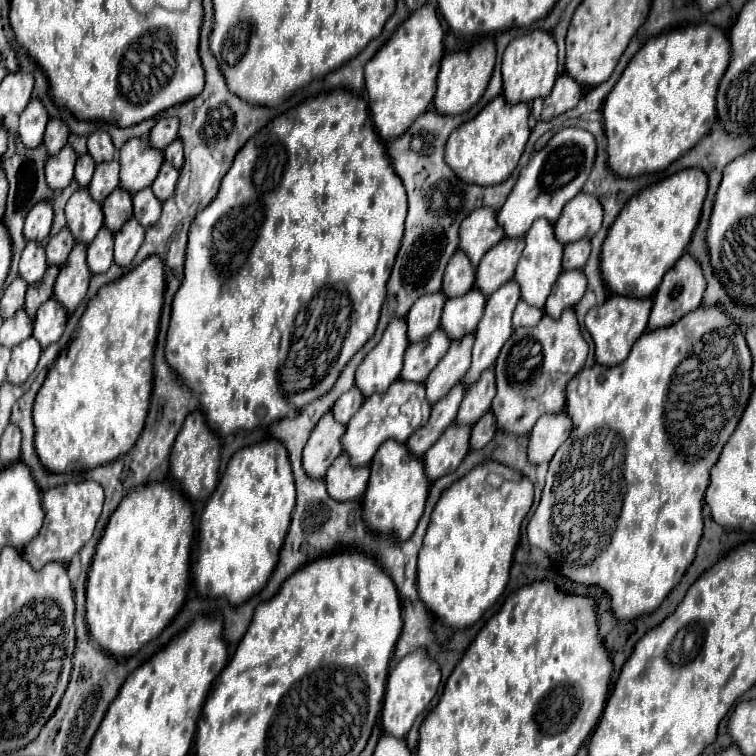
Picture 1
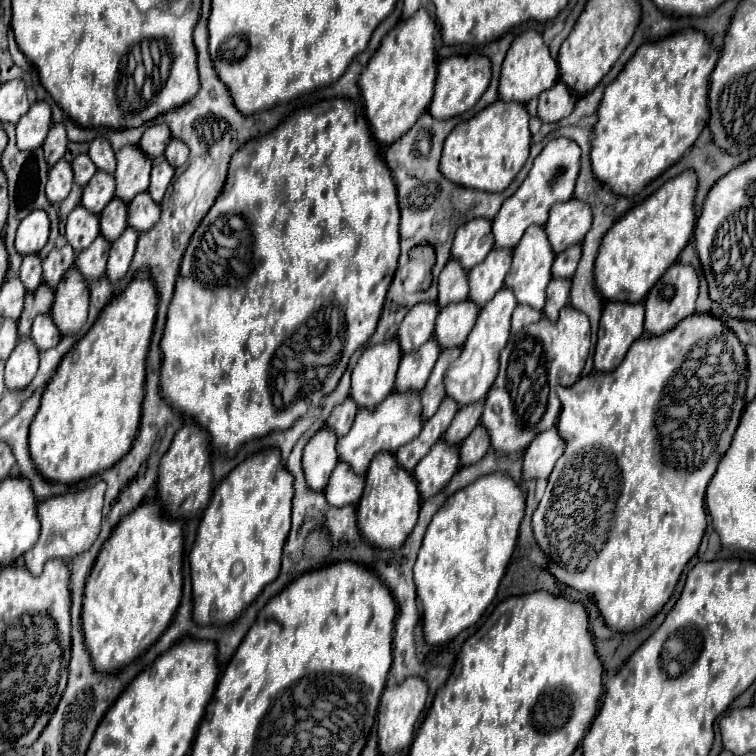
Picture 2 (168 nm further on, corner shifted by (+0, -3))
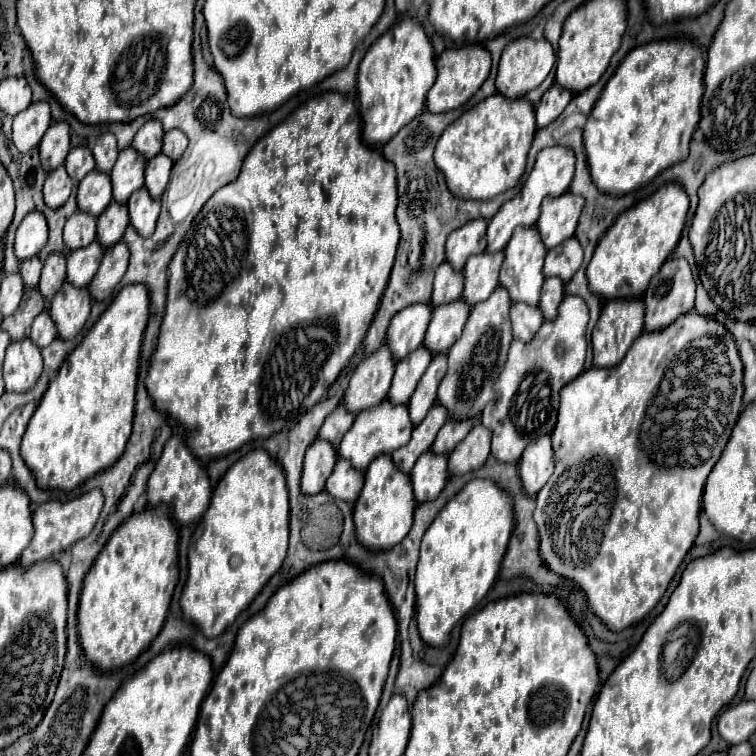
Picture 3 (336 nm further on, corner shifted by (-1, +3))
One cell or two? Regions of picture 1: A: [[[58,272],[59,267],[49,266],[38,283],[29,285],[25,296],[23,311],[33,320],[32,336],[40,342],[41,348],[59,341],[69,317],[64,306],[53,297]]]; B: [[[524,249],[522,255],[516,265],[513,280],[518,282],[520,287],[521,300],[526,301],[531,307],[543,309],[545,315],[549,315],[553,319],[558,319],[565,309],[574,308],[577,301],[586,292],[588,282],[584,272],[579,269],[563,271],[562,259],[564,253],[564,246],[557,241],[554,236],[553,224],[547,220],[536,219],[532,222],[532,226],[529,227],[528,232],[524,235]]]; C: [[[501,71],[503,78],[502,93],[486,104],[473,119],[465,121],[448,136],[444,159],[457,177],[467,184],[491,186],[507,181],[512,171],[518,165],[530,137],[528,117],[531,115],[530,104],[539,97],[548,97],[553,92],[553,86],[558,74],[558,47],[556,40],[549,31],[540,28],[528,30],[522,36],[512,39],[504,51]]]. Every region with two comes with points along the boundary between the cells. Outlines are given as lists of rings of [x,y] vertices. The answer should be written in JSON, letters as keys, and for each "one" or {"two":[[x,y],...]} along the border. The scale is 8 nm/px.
{"A":{"two":[[52,297],[35,312],[33,320]]},"B":{"two":[[562,270],[551,286],[543,308]]},"C":{"two":[[501,95],[508,102],[526,102],[529,105]]}}

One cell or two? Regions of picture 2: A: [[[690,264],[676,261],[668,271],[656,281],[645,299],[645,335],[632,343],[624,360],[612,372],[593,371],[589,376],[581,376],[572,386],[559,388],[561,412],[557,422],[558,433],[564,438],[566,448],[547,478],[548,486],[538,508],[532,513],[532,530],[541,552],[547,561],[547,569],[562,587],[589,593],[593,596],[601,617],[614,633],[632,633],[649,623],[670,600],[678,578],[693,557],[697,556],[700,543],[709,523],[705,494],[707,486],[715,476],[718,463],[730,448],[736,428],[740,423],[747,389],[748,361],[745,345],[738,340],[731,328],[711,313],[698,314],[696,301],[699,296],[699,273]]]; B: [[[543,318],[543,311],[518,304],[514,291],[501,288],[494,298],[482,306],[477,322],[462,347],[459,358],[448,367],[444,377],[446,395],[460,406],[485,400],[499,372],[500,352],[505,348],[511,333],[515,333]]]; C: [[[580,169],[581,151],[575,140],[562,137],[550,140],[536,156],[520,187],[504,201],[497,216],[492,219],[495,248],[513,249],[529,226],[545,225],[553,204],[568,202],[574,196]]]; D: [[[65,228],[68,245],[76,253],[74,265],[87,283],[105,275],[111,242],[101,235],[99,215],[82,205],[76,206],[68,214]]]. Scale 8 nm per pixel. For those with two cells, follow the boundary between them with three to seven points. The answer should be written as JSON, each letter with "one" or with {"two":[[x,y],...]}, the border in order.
{"A":{"two":[[694,313],[683,317],[659,335],[646,334]]},"B":{"two":[[518,304],[513,309],[510,318],[510,329],[512,331]]},"C":"one","D":{"two":[[100,235],[88,245],[76,254]]}}

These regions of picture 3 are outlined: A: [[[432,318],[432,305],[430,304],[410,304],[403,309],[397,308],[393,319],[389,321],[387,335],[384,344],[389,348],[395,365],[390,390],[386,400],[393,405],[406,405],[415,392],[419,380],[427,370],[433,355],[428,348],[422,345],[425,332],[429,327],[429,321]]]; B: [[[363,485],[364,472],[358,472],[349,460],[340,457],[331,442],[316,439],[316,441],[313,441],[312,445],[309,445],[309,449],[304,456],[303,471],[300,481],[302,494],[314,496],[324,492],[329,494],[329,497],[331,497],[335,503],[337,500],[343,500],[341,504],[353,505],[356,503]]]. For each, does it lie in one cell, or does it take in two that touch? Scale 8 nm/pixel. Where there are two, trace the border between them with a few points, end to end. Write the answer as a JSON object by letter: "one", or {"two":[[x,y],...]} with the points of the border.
{"A":{"two":[[421,345],[408,354],[396,363]]},"B":{"two":[[339,456],[324,483],[323,491]]}}

